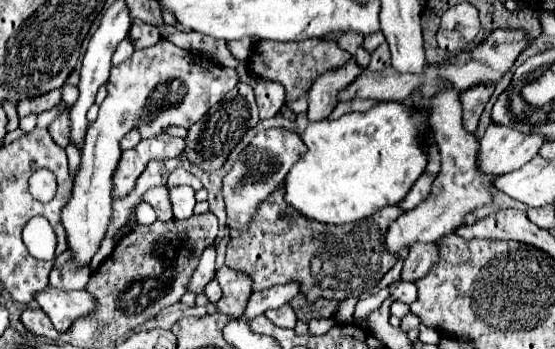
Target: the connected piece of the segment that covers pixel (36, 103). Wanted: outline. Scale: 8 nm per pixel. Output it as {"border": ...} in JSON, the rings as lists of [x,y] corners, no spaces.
{"border":[[[55,89],[55,91],[49,91],[49,93],[45,93],[45,95],[39,95],[39,97],[19,101],[19,103],[17,103],[17,113],[19,113],[19,115],[43,113],[43,111],[53,109],[53,105],[57,105],[59,101],[61,101],[61,91]]]}

